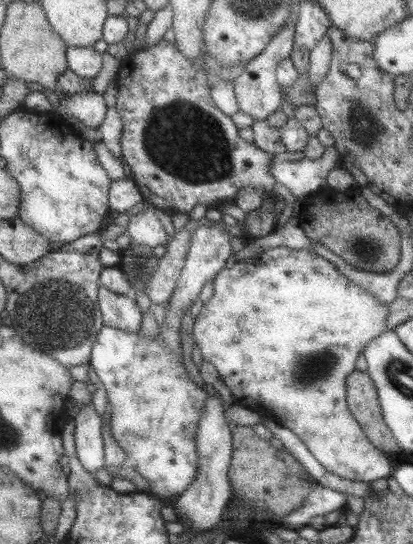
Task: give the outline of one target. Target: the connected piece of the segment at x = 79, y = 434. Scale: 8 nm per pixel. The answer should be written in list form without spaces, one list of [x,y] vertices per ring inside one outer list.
[[[92,404],[78,407],[79,412],[73,419],[70,419],[74,425],[74,446],[77,459],[85,471],[95,474],[97,469],[104,468],[101,418],[97,416]]]

